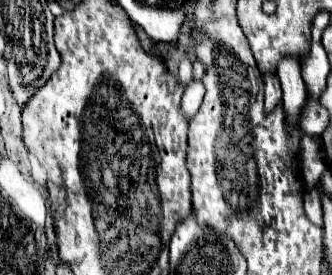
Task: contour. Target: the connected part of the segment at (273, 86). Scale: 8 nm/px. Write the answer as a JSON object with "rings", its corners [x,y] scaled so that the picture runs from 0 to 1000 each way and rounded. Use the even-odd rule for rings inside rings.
{"rings":[[[801,273],[795,280],[801,302],[801,331],[795,331],[795,360],[801,360],[801,411],[819,411],[831,396],[831,382],[849,367],[849,331],[843,331],[843,295],[831,287],[831,273]]]}

